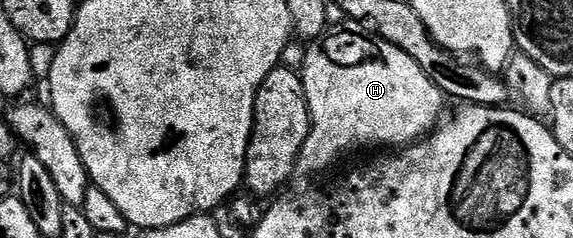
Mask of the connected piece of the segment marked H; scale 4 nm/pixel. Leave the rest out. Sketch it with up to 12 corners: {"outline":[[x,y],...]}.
{"outline":[[341,20],[299,73],[298,175],[432,134],[447,95],[395,44]]}

